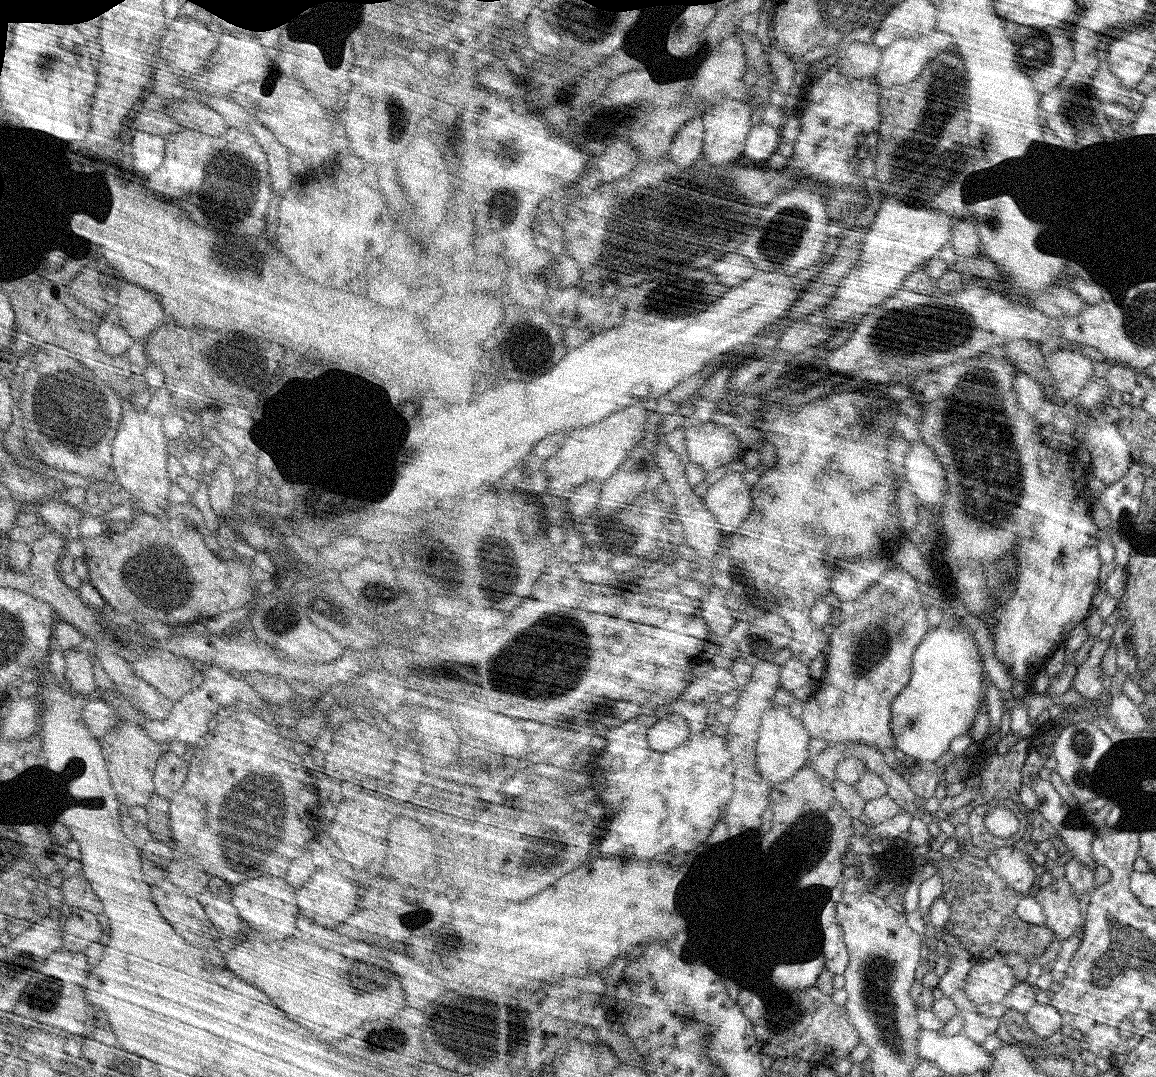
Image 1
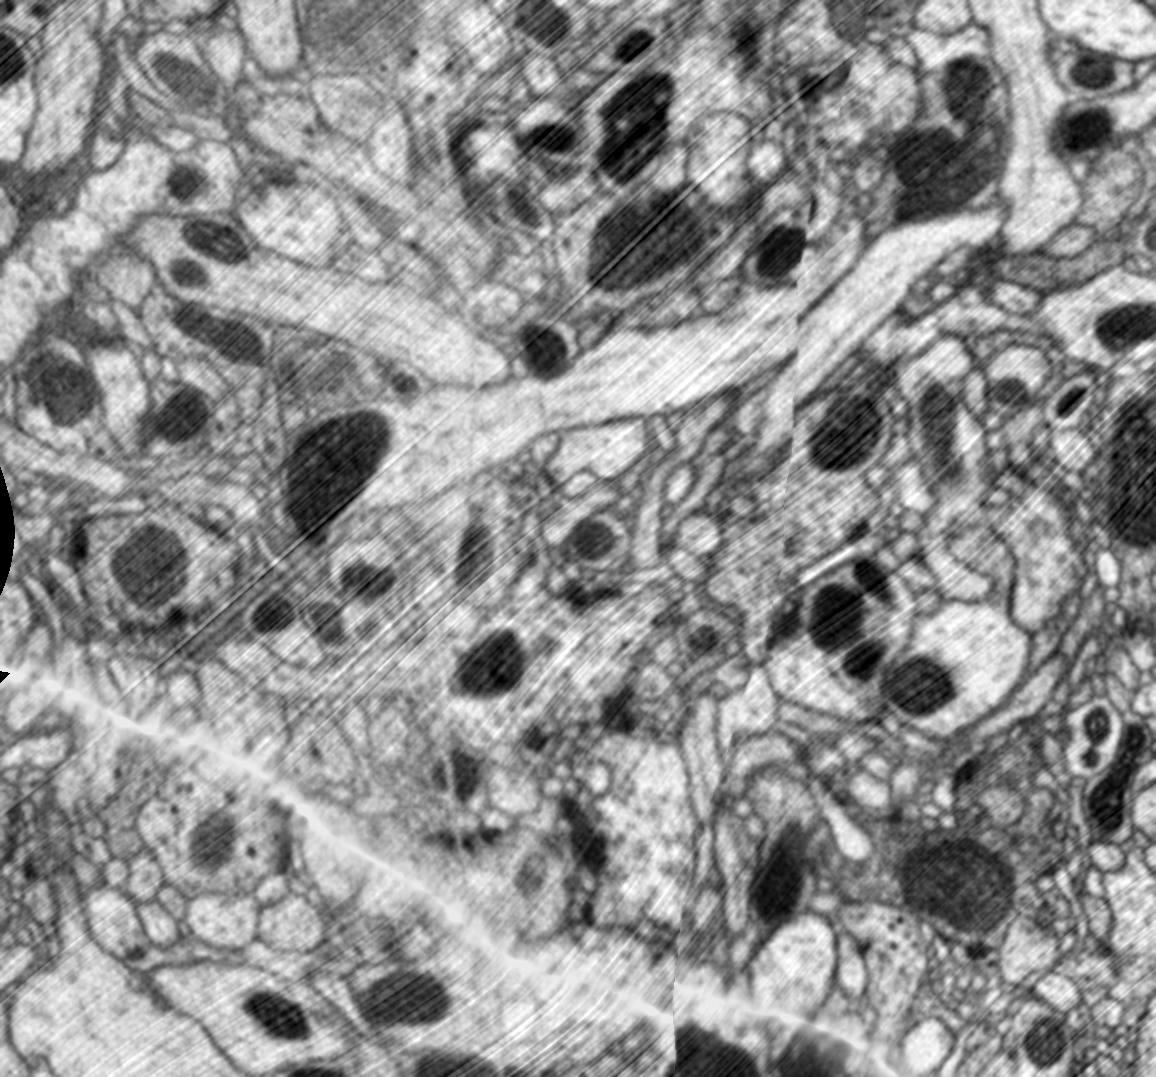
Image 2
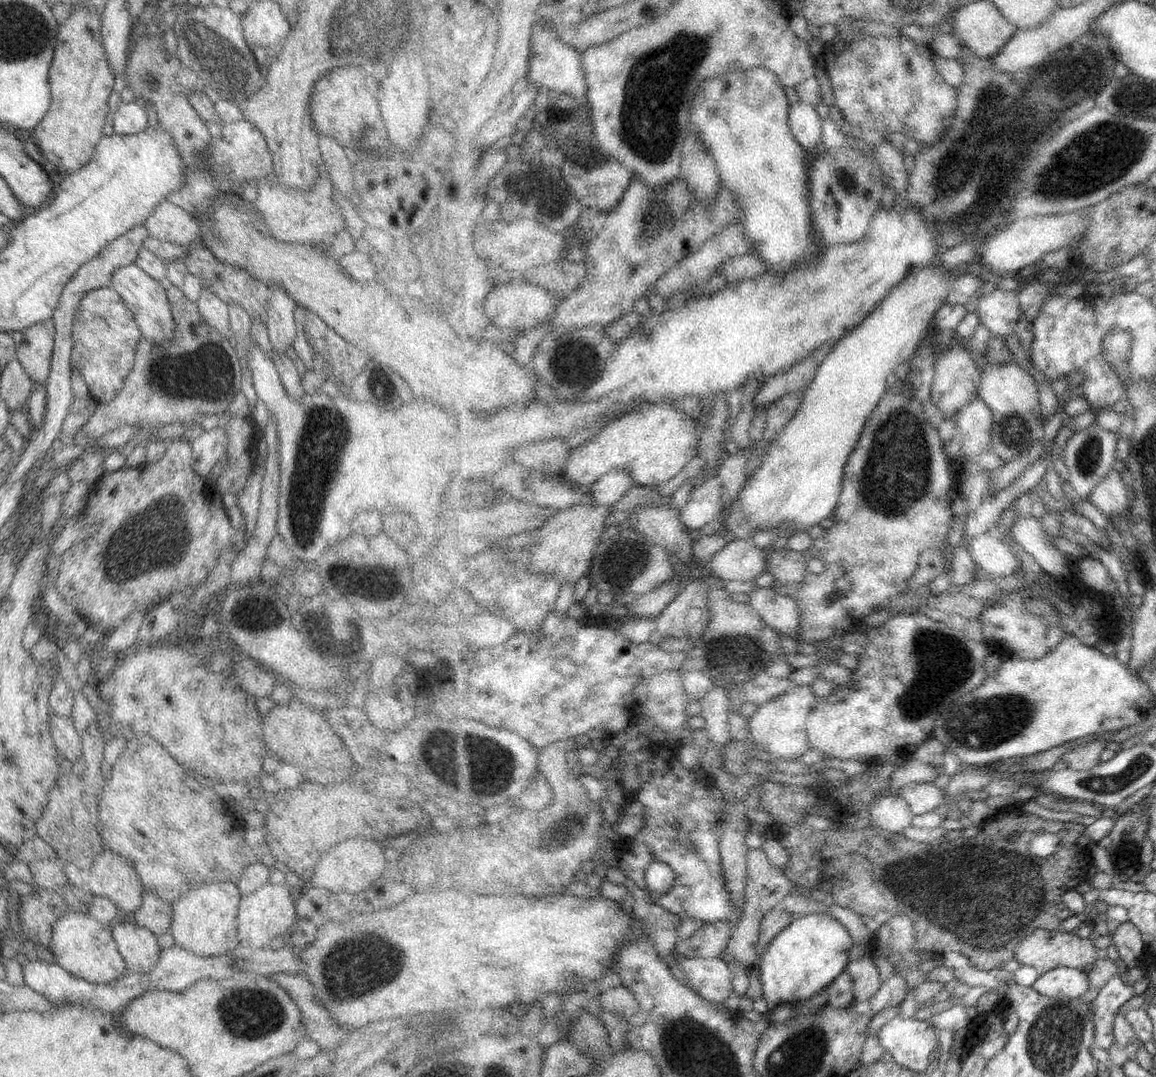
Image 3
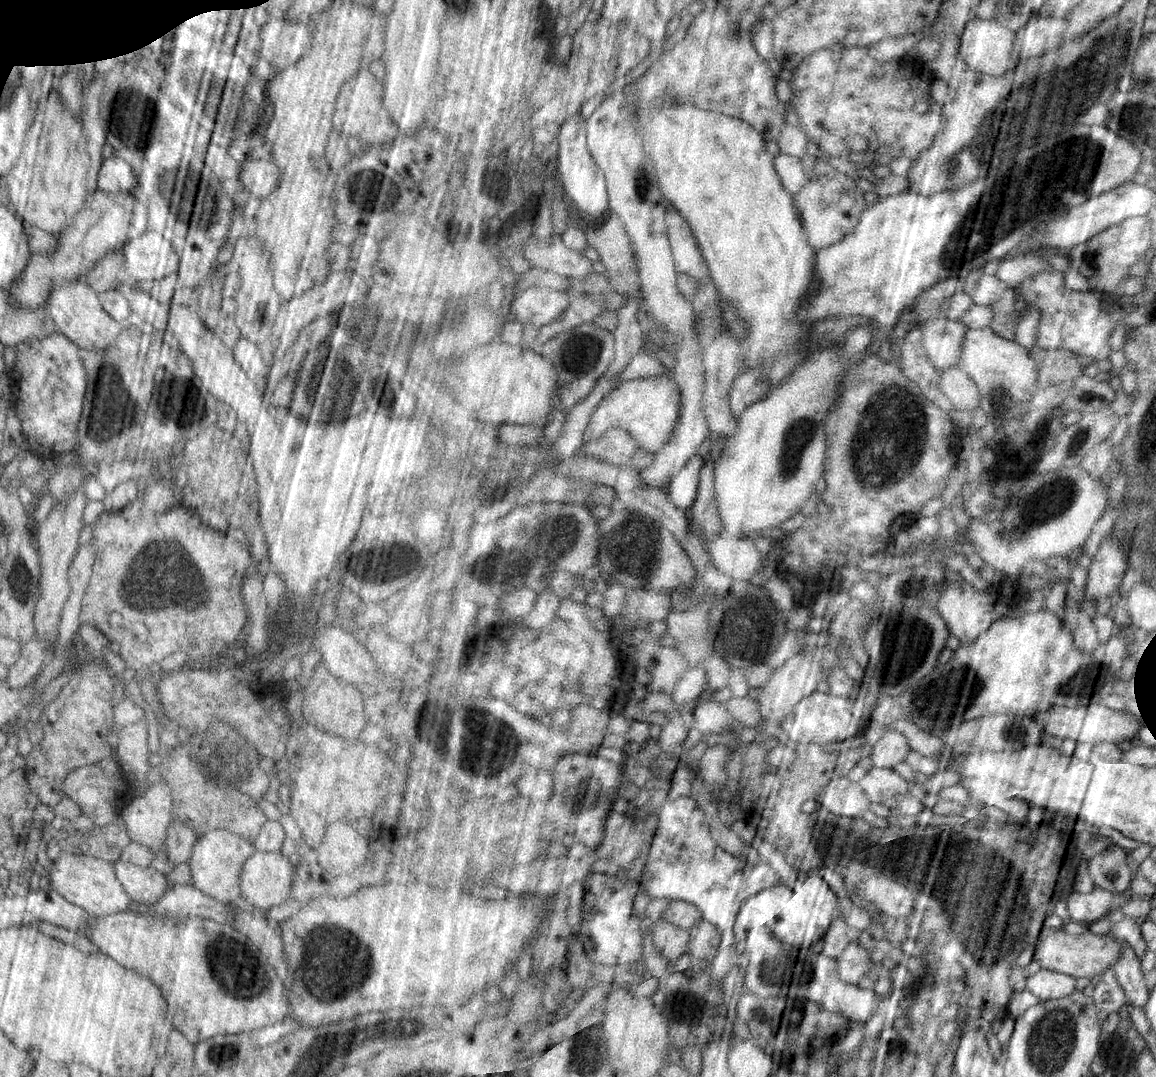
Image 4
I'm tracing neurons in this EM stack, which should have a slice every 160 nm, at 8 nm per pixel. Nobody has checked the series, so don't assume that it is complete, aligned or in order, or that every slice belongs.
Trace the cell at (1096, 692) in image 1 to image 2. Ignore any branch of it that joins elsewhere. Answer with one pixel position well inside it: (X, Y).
(1107, 801)

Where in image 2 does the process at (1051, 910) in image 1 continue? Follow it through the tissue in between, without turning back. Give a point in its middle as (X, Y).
(1101, 918)

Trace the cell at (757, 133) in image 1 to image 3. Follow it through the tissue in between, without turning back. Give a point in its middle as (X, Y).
(806, 125)

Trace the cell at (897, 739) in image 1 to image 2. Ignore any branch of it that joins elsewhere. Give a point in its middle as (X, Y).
(967, 660)

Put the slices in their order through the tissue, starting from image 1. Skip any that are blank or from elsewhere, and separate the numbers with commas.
1, 2, 3, 4

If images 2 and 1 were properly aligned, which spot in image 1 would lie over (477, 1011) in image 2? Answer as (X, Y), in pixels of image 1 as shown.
(480, 948)

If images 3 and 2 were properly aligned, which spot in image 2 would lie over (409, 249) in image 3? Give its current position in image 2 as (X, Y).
(401, 249)

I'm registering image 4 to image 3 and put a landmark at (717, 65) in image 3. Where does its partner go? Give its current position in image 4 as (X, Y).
(691, 118)

